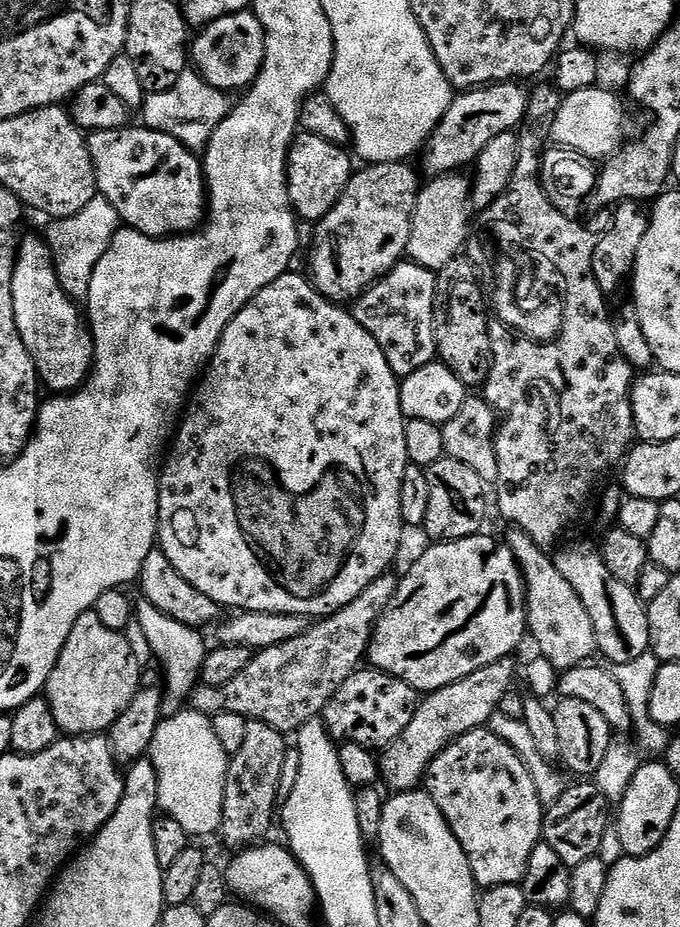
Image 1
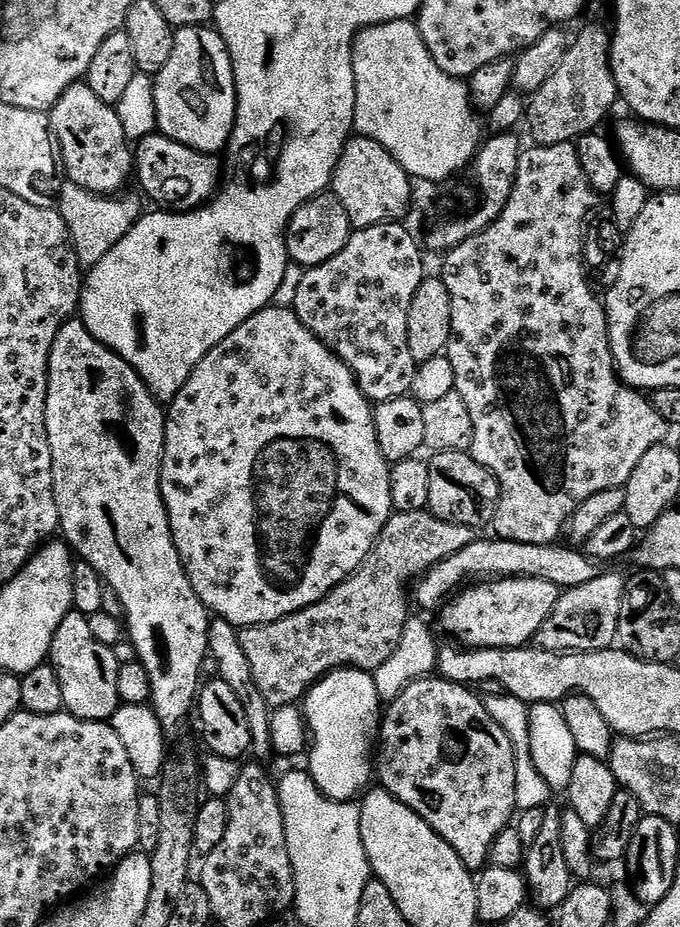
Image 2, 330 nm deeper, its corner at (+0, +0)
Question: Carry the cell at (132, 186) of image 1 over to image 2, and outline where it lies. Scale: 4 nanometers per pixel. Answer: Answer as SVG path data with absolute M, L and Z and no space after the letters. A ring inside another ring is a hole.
M87 82L72 84L53 106L50 119L58 156L63 171L71 183L98 196L119 193L127 180L134 176L134 148L123 132L119 115L113 105L102 102Z

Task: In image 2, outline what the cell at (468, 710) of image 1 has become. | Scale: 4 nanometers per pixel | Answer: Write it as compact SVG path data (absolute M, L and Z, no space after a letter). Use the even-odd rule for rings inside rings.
M616 572L597 574L586 586L561 591L550 618L536 632L535 647L547 652L597 652L617 643L616 631L626 587L625 577Z

